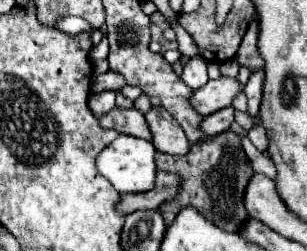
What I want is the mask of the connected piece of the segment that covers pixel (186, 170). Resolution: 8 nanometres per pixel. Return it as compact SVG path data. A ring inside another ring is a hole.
M228 129L216 137L208 137L202 143L194 143L190 151L182 157L156 153L156 169L168 173L170 167L176 167L176 175L180 177L180 189L174 199L160 205L160 213L166 221L166 225L172 223L176 213L184 207L196 207L204 217L214 221L224 231L238 231L240 225L248 219L248 213L244 209L244 189L248 185L248 179L254 175L254 169L242 149L240 137Z

